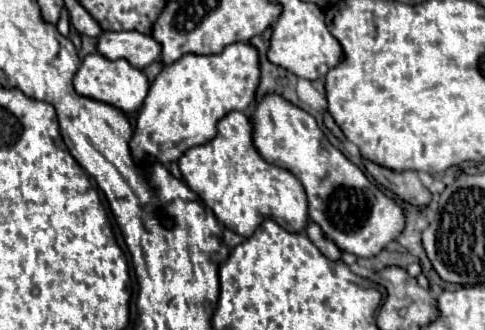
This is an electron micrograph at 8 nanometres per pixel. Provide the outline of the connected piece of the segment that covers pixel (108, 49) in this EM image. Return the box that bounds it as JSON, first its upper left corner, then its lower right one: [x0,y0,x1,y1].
[96,30,160,70]

